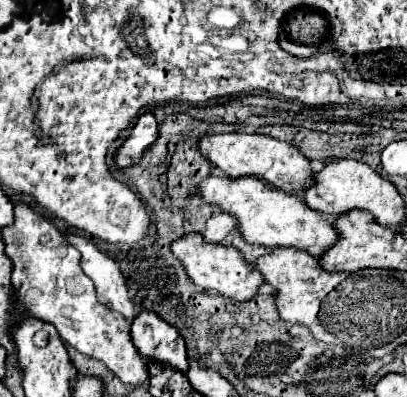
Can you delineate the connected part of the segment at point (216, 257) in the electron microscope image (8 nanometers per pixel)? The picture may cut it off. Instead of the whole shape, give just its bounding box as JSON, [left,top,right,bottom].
[171,233,265,301]

